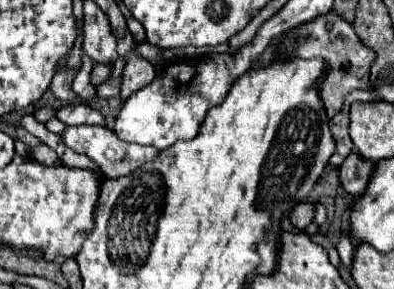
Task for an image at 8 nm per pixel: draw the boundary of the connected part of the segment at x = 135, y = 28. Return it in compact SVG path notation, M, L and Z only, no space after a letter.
M130 17L130 19L128 19L128 29L130 29L130 33L132 33L132 37L136 39L136 43L138 43L138 45L146 43L144 27L142 27L142 23L138 23L134 17Z

